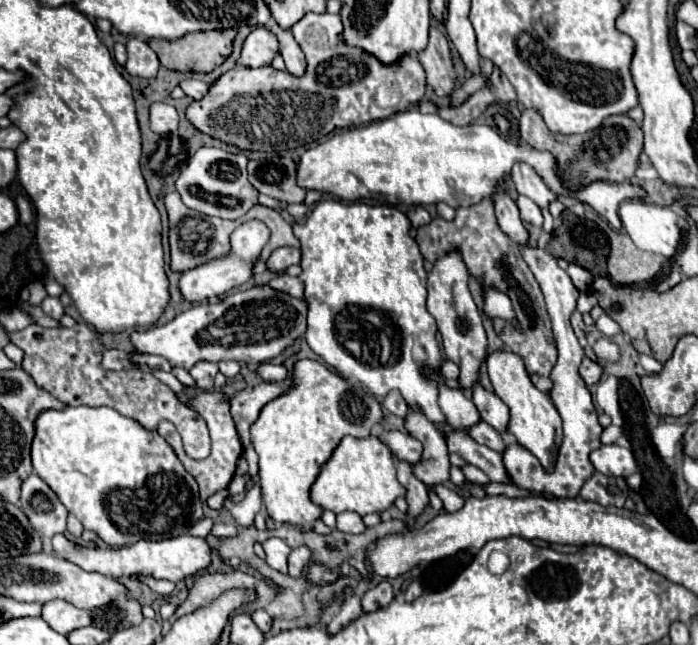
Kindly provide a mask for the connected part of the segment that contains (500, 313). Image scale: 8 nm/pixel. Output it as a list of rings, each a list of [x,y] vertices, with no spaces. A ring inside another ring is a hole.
[[[484,289],[482,299],[484,299],[484,311],[490,319],[492,317],[502,317],[502,319],[508,319],[508,321],[516,321],[508,295],[504,295],[496,289]]]

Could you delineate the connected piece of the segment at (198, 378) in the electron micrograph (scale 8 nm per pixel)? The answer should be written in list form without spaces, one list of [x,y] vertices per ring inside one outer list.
[[[200,361],[190,369],[190,375],[196,381],[198,389],[214,389],[214,375],[218,373],[218,365],[210,361]]]

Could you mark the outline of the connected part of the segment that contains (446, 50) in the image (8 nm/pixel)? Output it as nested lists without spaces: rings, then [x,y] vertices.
[[[430,29],[430,43],[418,53],[418,59],[426,71],[426,83],[436,95],[446,97],[456,89],[458,71],[454,67],[454,53],[442,31]]]

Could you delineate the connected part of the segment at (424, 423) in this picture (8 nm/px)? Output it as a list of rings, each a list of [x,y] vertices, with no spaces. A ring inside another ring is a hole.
[[[410,409],[406,417],[406,429],[410,429],[410,433],[416,433],[416,437],[424,445],[422,461],[414,465],[414,477],[418,477],[428,487],[448,481],[450,477],[448,449],[446,449],[446,439],[438,431],[438,427],[430,423],[418,409]]]

